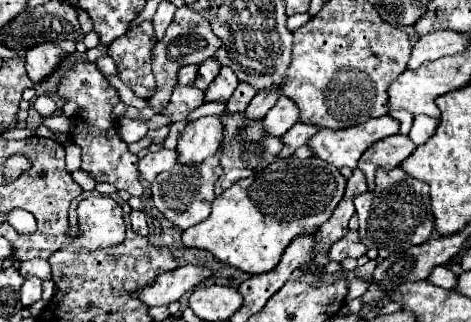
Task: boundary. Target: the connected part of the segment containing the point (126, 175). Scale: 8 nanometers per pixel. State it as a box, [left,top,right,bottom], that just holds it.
[56,60,144,196]

